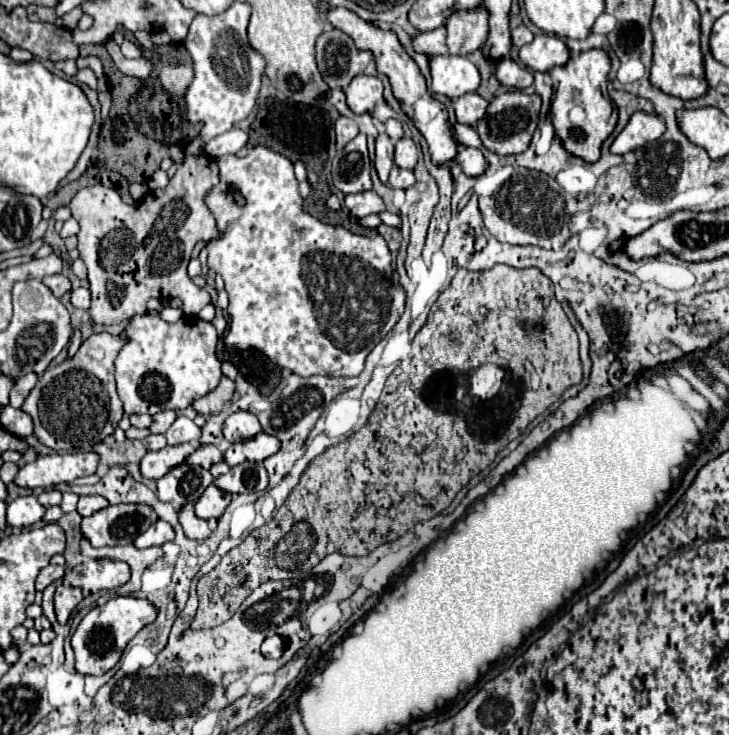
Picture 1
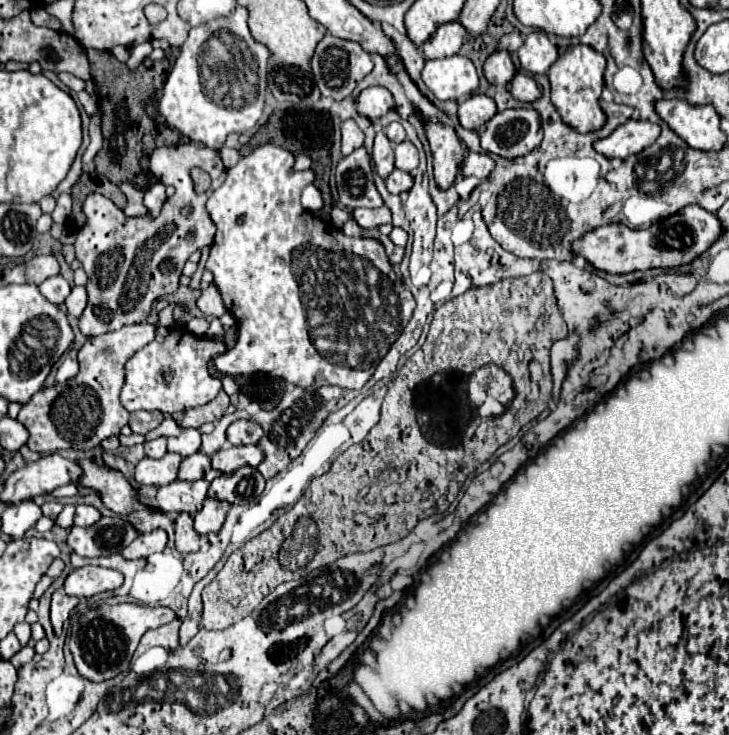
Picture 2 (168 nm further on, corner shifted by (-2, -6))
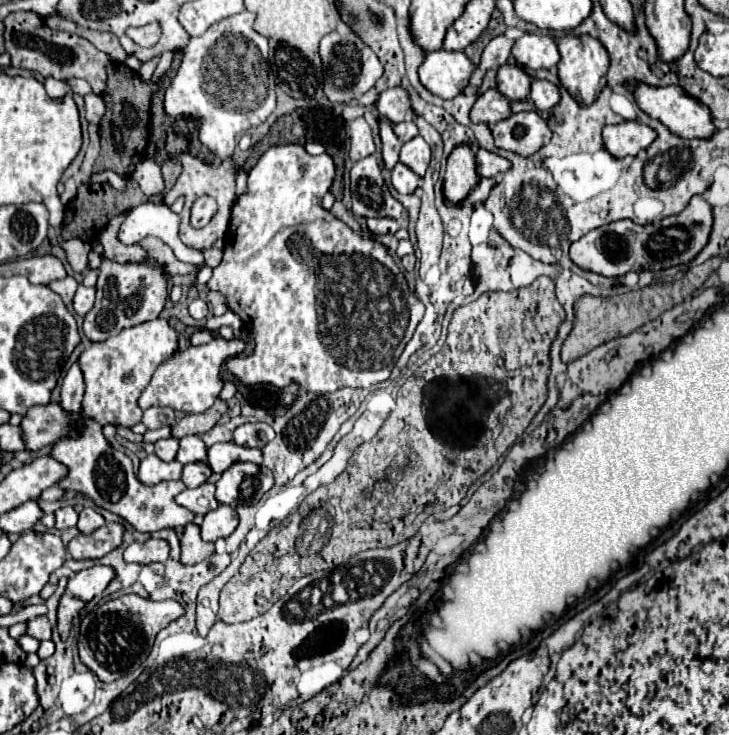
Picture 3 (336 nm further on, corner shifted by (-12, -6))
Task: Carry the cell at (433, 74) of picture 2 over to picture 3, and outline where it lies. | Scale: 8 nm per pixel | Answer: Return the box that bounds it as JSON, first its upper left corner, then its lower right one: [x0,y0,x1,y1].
[418,50,474,98]

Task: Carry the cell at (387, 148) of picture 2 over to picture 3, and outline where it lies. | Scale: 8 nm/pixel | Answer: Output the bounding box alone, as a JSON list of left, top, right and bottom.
[380,116,402,170]

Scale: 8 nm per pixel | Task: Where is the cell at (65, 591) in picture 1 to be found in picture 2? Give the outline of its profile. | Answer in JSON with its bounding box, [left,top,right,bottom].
[52,588,78,634]

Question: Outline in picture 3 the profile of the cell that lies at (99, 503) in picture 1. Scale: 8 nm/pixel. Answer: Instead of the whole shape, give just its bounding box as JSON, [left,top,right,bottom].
[78,508,104,534]

